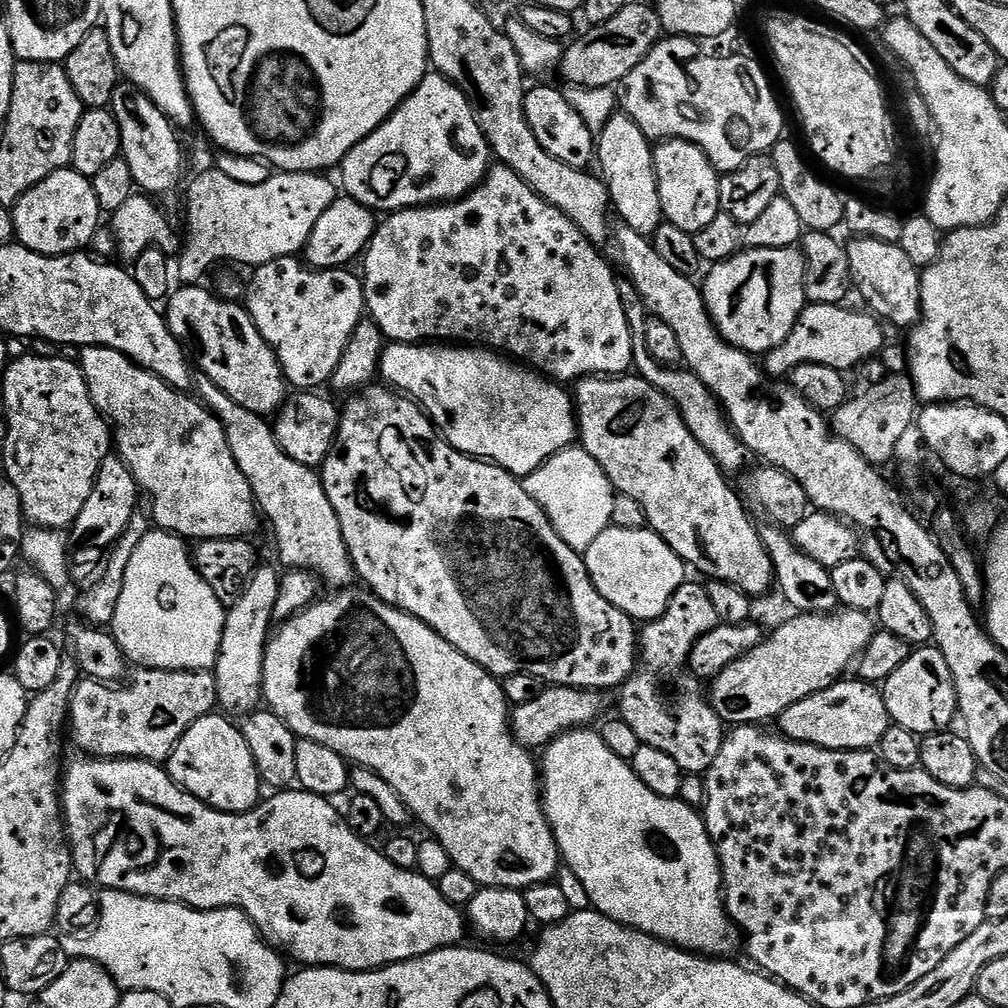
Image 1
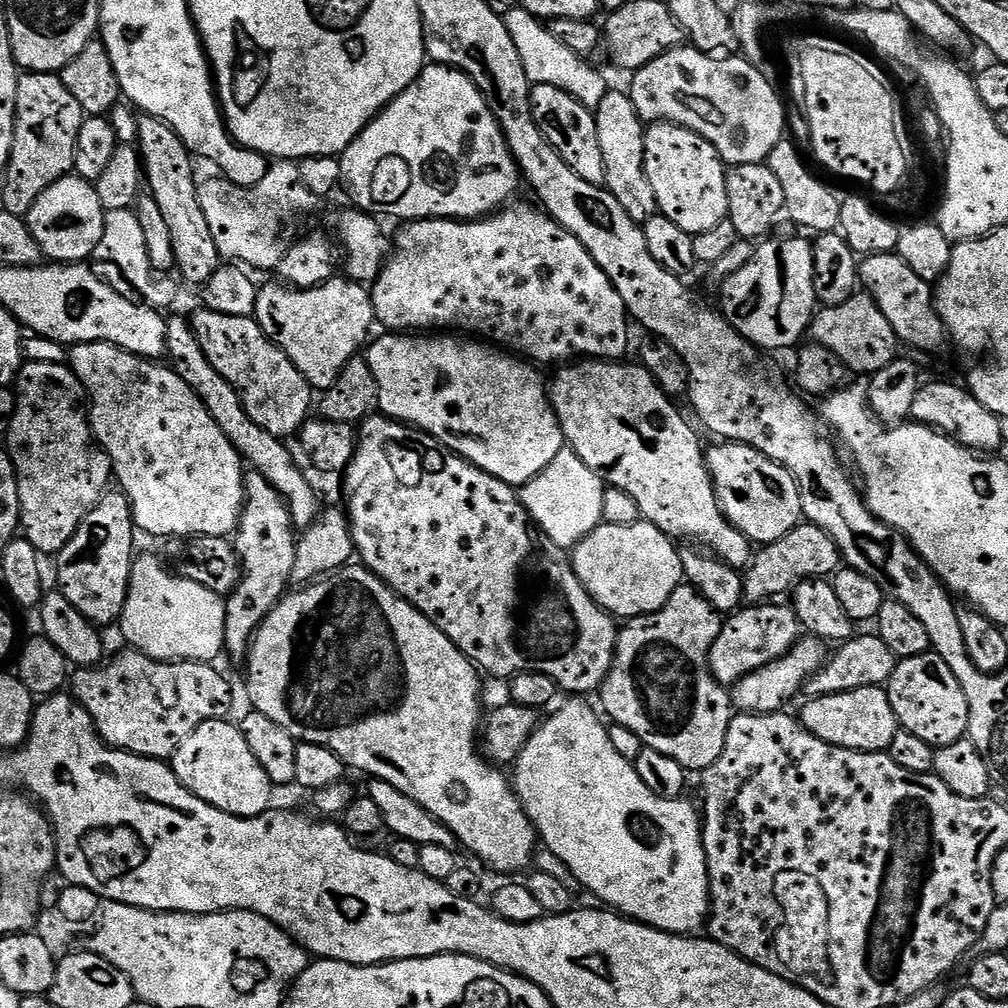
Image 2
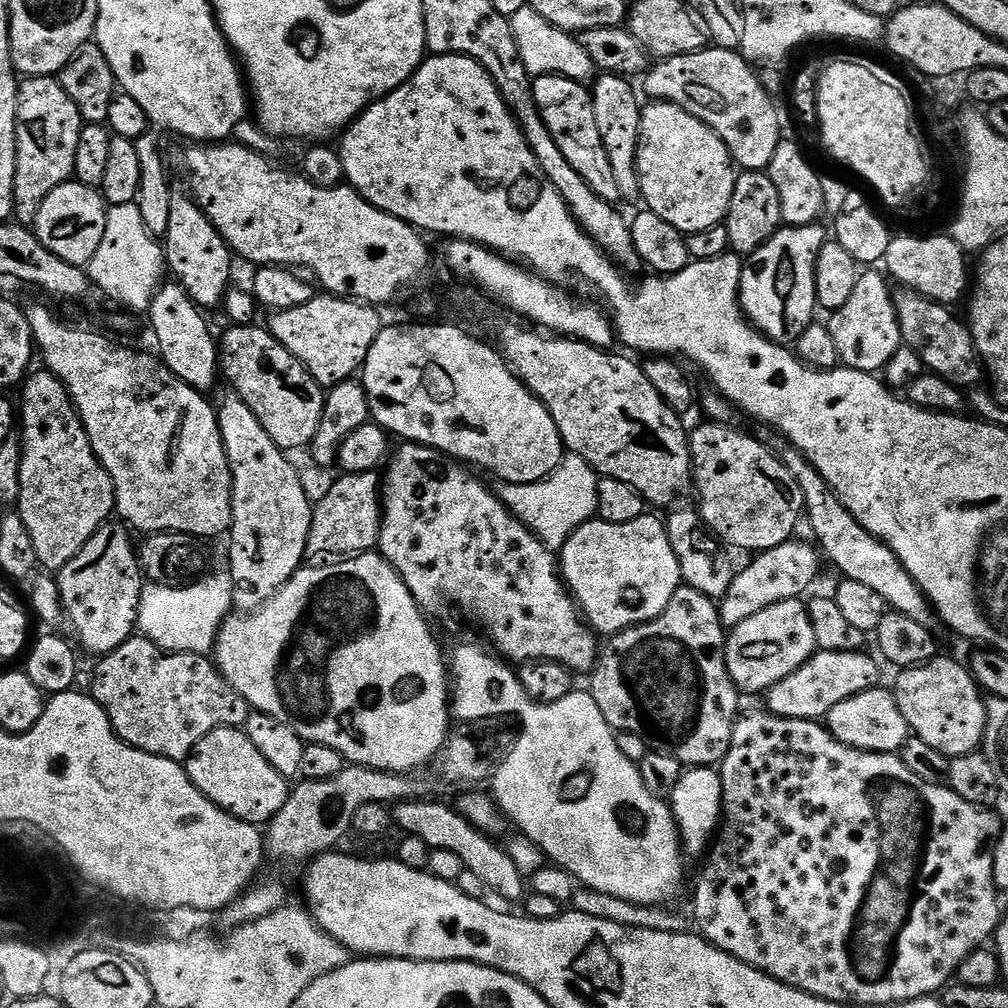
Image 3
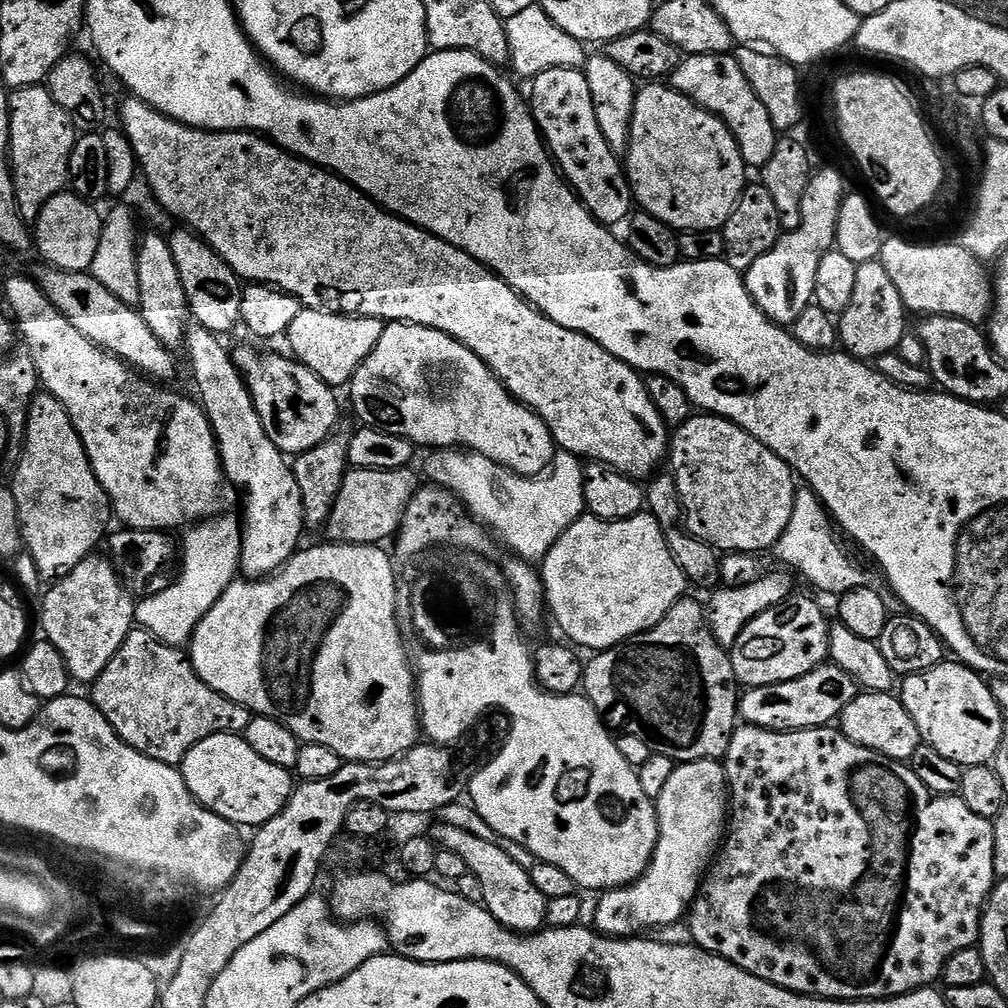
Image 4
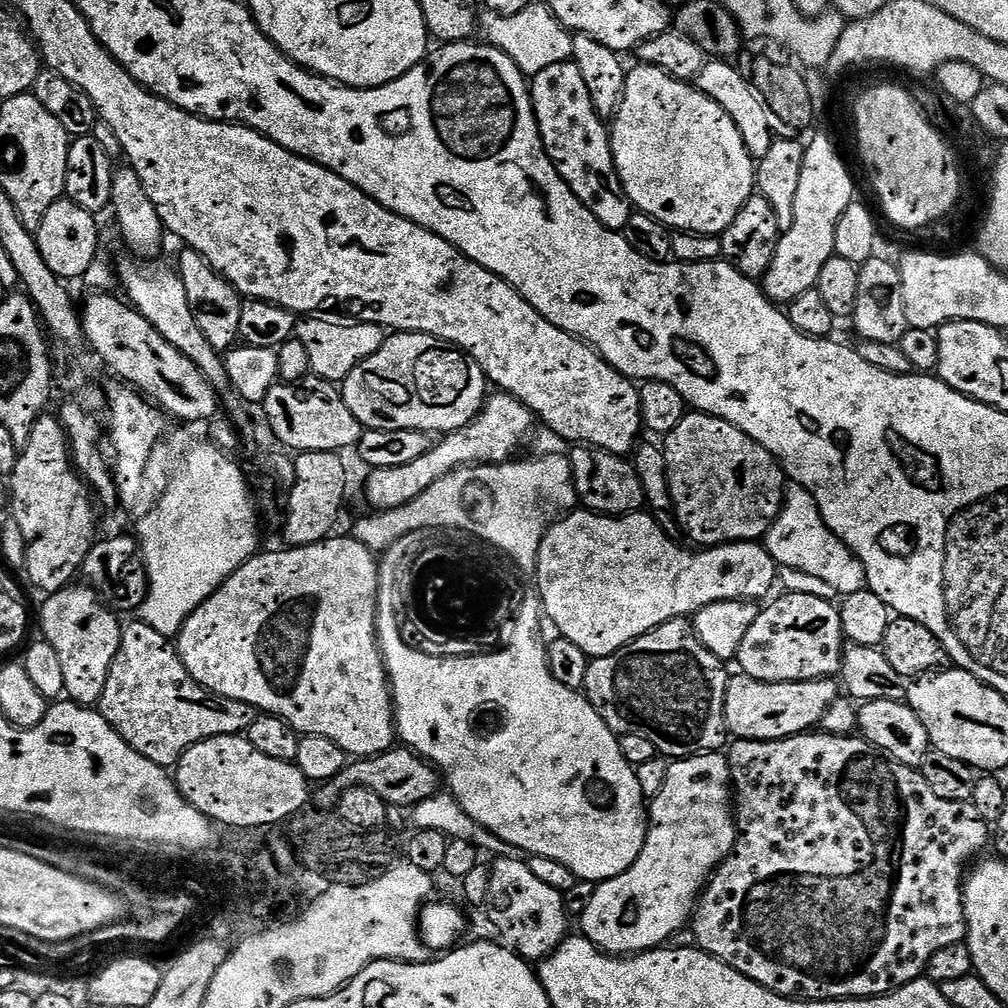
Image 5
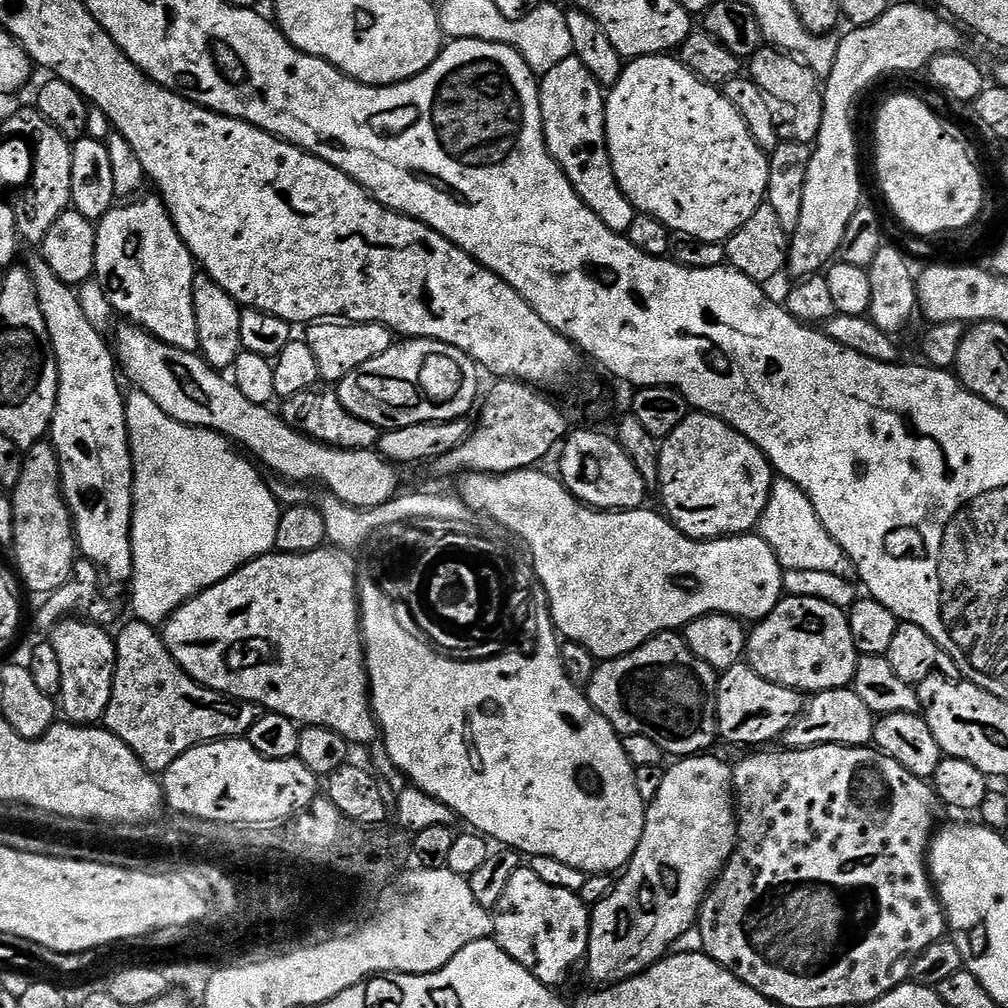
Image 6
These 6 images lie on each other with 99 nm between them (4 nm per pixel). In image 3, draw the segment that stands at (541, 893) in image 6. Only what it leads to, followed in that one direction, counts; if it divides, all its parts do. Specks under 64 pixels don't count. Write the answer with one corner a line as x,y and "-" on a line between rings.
429,798
418,800
401,800
399,804
391,809
392,819
395,827
401,828
404,836
422,838
428,847
435,850
450,850
450,854
458,854
462,858
465,869
478,878
482,878
485,889
497,892
508,900
523,901
526,896
526,880
520,876
518,869
507,851
495,844
491,835
485,834
479,828
475,828
466,817
461,816
455,807
447,808
444,804
435,804

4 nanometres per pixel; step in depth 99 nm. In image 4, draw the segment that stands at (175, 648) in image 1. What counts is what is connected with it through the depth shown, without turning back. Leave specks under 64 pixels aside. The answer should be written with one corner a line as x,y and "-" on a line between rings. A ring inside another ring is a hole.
212,532
208,536
208,544
216,548
216,552
204,552
200,544
192,544
188,548
188,557
184,560
184,573
177,584
169,588
161,587
151,596
143,597
136,604
136,619
139,627
161,640
164,644
179,645
179,640
187,641
194,634
198,622
218,602
218,598
232,583
238,572
238,556
228,545
228,536
224,532
-
204,552
204,553
203,553
-
164,588
164,589
163,589

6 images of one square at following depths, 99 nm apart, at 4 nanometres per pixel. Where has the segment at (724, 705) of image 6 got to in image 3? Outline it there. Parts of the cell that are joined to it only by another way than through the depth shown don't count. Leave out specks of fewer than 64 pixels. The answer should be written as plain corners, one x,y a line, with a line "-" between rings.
867,651
858,652
821,652
808,659
794,674
782,678
766,693
767,711
774,716
791,720
823,721
828,712
838,702
846,702
854,698
854,694
862,694
866,690
877,687
881,683
880,668
876,665
875,655
867,656

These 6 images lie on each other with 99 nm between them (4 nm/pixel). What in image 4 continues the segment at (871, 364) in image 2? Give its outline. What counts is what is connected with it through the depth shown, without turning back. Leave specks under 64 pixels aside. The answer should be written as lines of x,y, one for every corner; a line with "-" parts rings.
871,260
865,264
857,264
858,278
854,285
854,294
850,298
850,306
838,317
838,327
840,329
840,344
847,355
856,357
861,362
875,362
879,356
887,356
895,353
906,335
904,328
910,319
902,302
902,294
898,294
898,286
894,286
890,274
886,274
886,266
882,266
879,260

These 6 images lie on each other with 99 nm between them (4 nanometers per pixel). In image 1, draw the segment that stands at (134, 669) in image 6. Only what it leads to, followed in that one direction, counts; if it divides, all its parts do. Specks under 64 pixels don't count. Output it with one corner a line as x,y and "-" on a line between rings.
140,668
130,680
131,676
123,686
87,678
77,684
70,709
70,736
72,732
77,746
84,751
81,753
92,758
150,760
163,765
182,734
186,734
198,718
213,715
220,702
218,682
212,670
175,672

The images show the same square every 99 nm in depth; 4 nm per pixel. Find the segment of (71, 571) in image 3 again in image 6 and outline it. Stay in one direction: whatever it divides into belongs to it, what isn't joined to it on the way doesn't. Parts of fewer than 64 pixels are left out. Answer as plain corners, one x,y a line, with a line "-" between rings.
83,618
60,621
50,633
50,643
58,653
62,670
62,686
58,697
58,708
63,719
70,724
96,726
101,723
110,706
112,679
116,669
116,641
96,622

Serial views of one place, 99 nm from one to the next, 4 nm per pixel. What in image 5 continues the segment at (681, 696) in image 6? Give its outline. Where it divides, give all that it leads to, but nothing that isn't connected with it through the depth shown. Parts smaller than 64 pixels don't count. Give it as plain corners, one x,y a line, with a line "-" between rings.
681,618
642,634
614,654
595,657
586,670
582,692
617,737
638,734
638,738
654,742
659,755
673,761
684,760
704,753
720,752
729,743
726,686
730,672
724,668
727,668
725,661
714,658
714,654
710,654
710,650
706,650
706,646
702,646
697,638
695,627
687,619

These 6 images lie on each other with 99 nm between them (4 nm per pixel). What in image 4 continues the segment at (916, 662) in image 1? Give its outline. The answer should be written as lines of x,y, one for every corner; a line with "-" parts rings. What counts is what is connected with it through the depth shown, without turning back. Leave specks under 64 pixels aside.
945,662
925,672
903,677
898,684
898,695
910,718
914,718
914,726
918,726
921,741
927,747
938,750
942,758
950,758
950,762
963,769
995,761
996,751
1002,742
1002,730
1006,727
1006,716
1000,711
998,702
994,702
989,681
981,673
967,664

